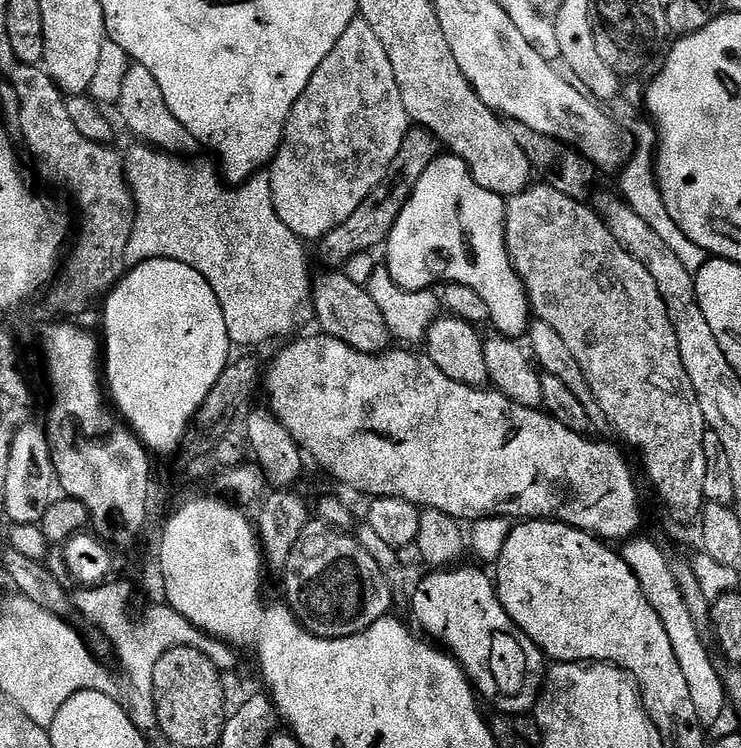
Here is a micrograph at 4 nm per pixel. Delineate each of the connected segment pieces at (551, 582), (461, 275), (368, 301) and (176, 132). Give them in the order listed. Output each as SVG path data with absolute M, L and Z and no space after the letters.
M525 520L517 523L511 529L509 537L506 538L506 544L502 548L501 556L494 561L494 568L496 568L494 583L501 600L501 606L505 608L505 612L509 616L511 623L515 627L520 627L544 651L543 655L549 661L554 656L560 656L563 663L608 663L627 672L633 683L638 686L656 684L654 695L646 704L647 712L656 712L656 708L660 708L660 700L664 700L664 696L668 696L668 700L672 700L672 696L680 696L680 692L684 692L684 700L688 700L688 716L692 716L692 728L696 728L696 732L698 732L703 727L700 725L696 709L692 703L686 678L684 678L680 664L676 660L673 646L670 645L669 635L666 634L665 627L662 626L657 612L645 598L644 592L641 590L640 581L637 579L635 573L630 570L627 561L622 556L621 558L616 556L607 548L609 547L603 541L600 541L597 537L593 537L591 533L584 532L578 528L571 528L568 524L560 524L556 520Z
M451 154L437 155L426 174L418 178L418 186L414 186L410 202L406 202L402 214L398 214L398 222L388 235L386 267L390 278L399 288L413 293L435 289L436 284L457 284L460 288L469 288L488 307L496 323L495 331L501 337L523 337L529 331L530 305L528 292L508 257L508 247L504 241L505 207L505 201L500 196L474 182L470 170L459 158Z
M332 270L327 274L329 276L315 281L310 297L311 307L313 309L316 307L319 331L367 356L379 356L389 351L394 339L387 330L382 311L378 310L378 302L374 302L367 287L355 284L340 270Z
M133 63L127 69L116 110L119 110L127 128L137 135L136 138L151 147L184 158L192 158L199 153L197 151L200 150L200 145L197 140L174 118L171 105L164 99L158 82L150 70L141 64Z

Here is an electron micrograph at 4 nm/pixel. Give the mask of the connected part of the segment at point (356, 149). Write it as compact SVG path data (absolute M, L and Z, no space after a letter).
M362 18L351 20L346 26L342 38L338 38L334 50L330 50L330 54L326 54L322 66L318 66L318 70L314 70L314 78L310 78L304 93L300 95L298 102L294 102L292 113L284 127L284 137L280 143L280 149L276 152L276 156L270 165L272 201L278 218L282 218L282 222L286 222L290 231L305 242L323 240L335 228L342 226L342 222L346 222L346 218L350 218L350 214L354 214L354 210L358 210L358 206L362 206L362 202L366 202L366 198L382 182L382 178L390 170L394 158L398 158L398 150L402 150L404 136L409 130L410 121L406 110L402 106L402 98L396 85L394 70L390 66L390 58L382 46L382 42L378 42L378 34L374 34L374 30L370 30L370 26Z

